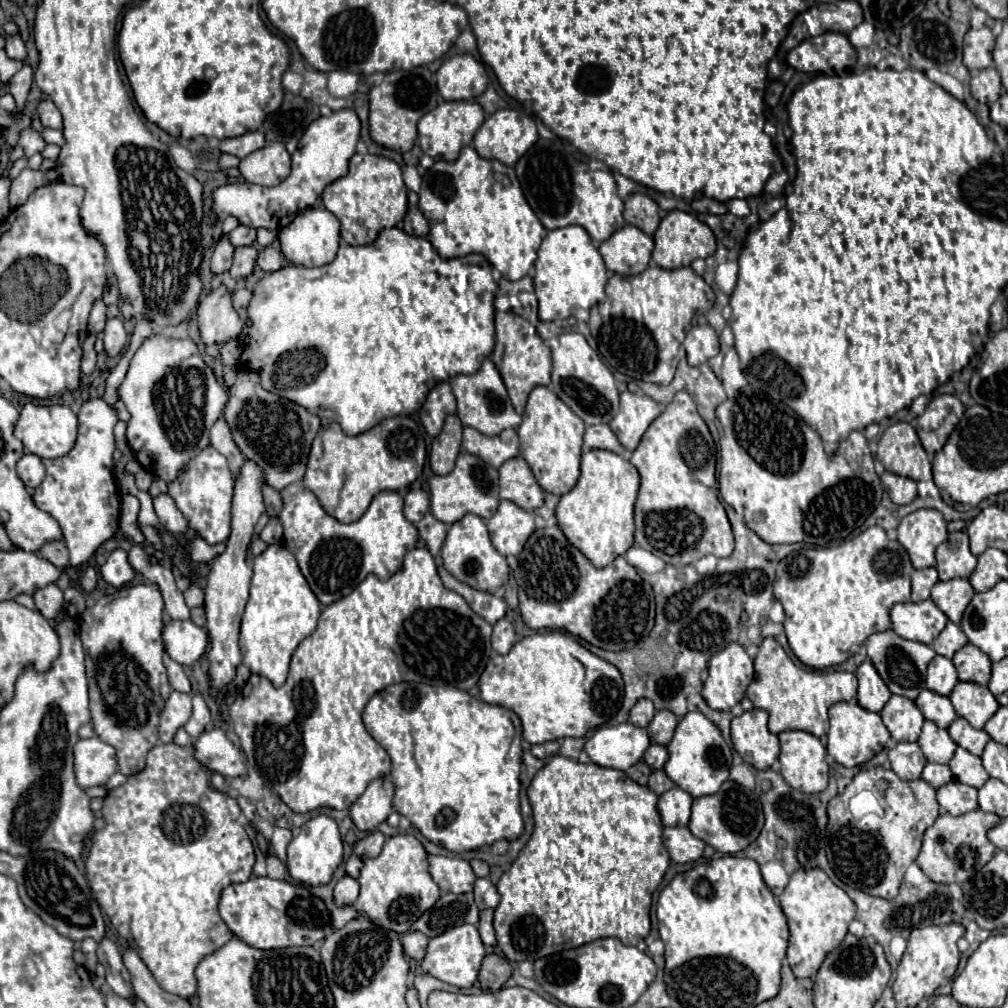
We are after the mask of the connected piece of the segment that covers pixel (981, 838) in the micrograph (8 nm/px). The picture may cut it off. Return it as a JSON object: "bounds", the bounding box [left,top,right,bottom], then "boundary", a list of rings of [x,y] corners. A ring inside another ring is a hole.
{"bounds":[916,809,1000,883],"boundary":[[[974,809],[966,815],[954,817],[954,815],[940,815],[932,827],[926,829],[920,855],[916,857],[916,865],[934,881],[934,883],[962,883],[968,881],[980,867],[984,867],[992,855],[996,853],[996,847],[988,841],[986,833],[990,827],[998,825],[1000,817]]]}

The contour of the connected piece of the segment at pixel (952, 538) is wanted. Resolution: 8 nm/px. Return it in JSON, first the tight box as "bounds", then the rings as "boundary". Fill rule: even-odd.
{"bounds":[936,531,976,581],"boundary":[[[964,531],[950,533],[948,539],[936,549],[936,571],[940,581],[956,577],[970,577],[976,567],[976,557],[970,553],[968,535]]]}

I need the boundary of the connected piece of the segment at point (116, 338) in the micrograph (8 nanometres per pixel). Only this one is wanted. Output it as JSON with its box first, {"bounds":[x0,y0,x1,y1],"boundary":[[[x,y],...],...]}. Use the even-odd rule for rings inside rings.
{"bounds":[102,317,128,355],"boundary":[[[110,317],[106,321],[106,327],[102,331],[104,335],[104,347],[106,347],[106,353],[108,355],[120,355],[126,341],[128,341],[128,335],[126,335],[126,329],[122,325],[122,319],[120,317]]]}

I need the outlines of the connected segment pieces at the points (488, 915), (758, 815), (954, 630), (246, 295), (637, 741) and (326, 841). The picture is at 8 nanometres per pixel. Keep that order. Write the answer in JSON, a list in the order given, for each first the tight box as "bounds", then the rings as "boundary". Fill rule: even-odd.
[{"bounds":[478,909,496,945],"boundary":[[[484,909],[480,913],[480,923],[478,923],[478,931],[482,937],[484,945],[496,945],[496,935],[494,935],[494,927],[492,927],[492,909]]]},{"bounds":[688,781,764,853],"boundary":[[[726,781],[718,793],[698,797],[692,803],[692,819],[688,829],[698,839],[704,839],[710,847],[720,853],[738,853],[746,849],[762,831],[764,827],[764,813],[758,795],[752,789],[746,789],[734,781]]]},{"bounds":[932,621,968,659],"boundary":[[[948,621],[948,625],[944,627],[944,631],[936,637],[936,641],[932,643],[932,649],[938,653],[938,655],[944,655],[948,659],[952,659],[952,655],[964,647],[968,643],[964,631],[960,629],[960,625]]]},{"bounds":[232,289,252,319],"boundary":[[[236,289],[232,291],[232,303],[234,303],[234,309],[238,311],[238,315],[244,319],[246,317],[246,307],[248,307],[248,301],[250,301],[252,293],[248,289]]]},{"bounds":[584,723,650,771],"boundary":[[[620,723],[616,727],[600,727],[586,741],[584,751],[592,763],[600,767],[612,767],[626,771],[638,763],[648,749],[650,739],[646,729],[632,723]]]},{"bounds":[288,815,342,887],"boundary":[[[318,815],[300,827],[298,835],[288,845],[288,871],[294,881],[306,883],[310,887],[330,883],[336,867],[342,863],[342,837],[334,819]]]}]

